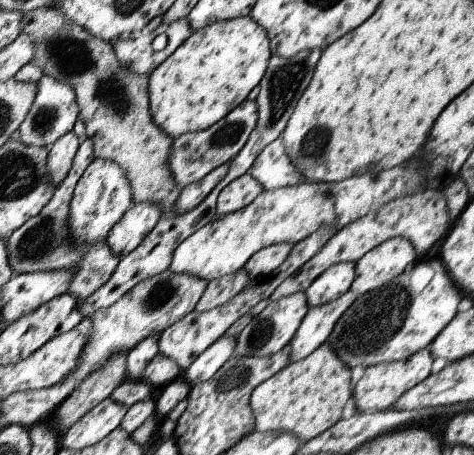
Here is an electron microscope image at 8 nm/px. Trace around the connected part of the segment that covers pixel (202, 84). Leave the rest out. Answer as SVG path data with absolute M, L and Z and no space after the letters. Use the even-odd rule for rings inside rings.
M252 16L219 21L195 31L149 75L149 108L154 123L173 139L218 123L246 100L250 91L262 81L272 54L267 31Z

